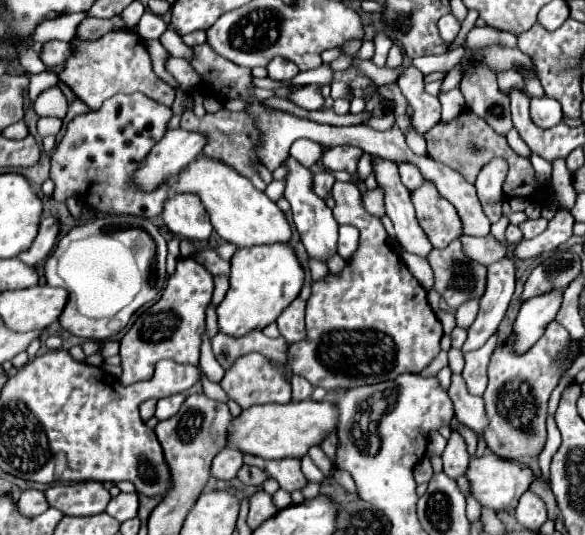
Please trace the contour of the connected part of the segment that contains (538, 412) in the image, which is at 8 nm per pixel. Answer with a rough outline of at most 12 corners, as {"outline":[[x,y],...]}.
{"outline":[[557,321],[525,353],[489,363],[487,447],[537,457],[545,411],[565,367]]}

